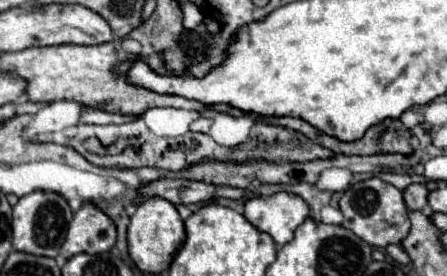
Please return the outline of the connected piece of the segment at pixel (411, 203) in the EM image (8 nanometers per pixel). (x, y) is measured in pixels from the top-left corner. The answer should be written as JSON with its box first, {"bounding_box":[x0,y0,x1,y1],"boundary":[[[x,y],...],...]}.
{"bounding_box":[403,184,427,210],"boundary":[[[411,184],[403,190],[403,200],[409,210],[423,210],[427,206],[427,188],[423,184]]]}

